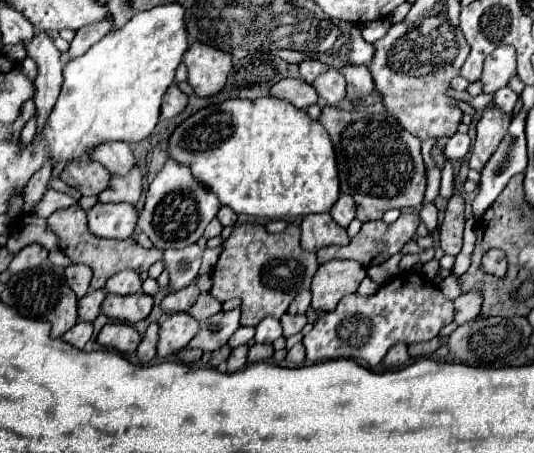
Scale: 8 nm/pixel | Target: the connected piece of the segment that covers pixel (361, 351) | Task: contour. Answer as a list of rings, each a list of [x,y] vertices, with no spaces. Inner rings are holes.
[[[414,271],[400,273],[382,285],[374,295],[346,295],[334,311],[324,313],[314,323],[312,331],[304,335],[302,343],[306,347],[306,361],[318,363],[328,359],[358,359],[368,367],[376,367],[392,345],[430,341],[452,319],[454,305],[444,299],[438,287]]]

